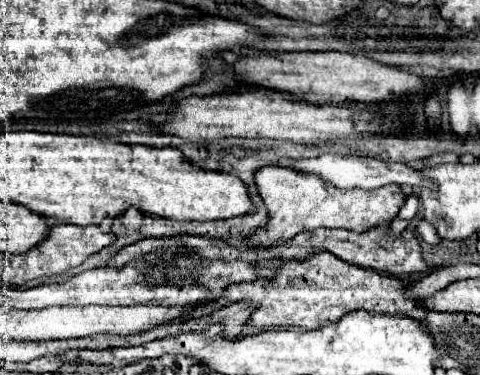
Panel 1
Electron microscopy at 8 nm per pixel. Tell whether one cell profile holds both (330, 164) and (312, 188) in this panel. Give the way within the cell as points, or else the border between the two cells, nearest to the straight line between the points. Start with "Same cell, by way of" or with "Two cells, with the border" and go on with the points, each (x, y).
Two cells, with the border (276, 165), (292, 168), (300, 175), (316, 176), (327, 184), (340, 189), (362, 188), (371, 191), (391, 184), (398, 184), (402, 187)

